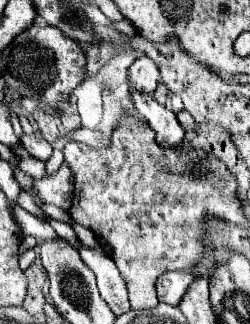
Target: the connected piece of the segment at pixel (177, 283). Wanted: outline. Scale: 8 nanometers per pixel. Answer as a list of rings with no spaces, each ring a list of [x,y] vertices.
[[[165,271],[157,279],[157,299],[167,305],[179,305],[193,279],[195,275],[189,271]]]

